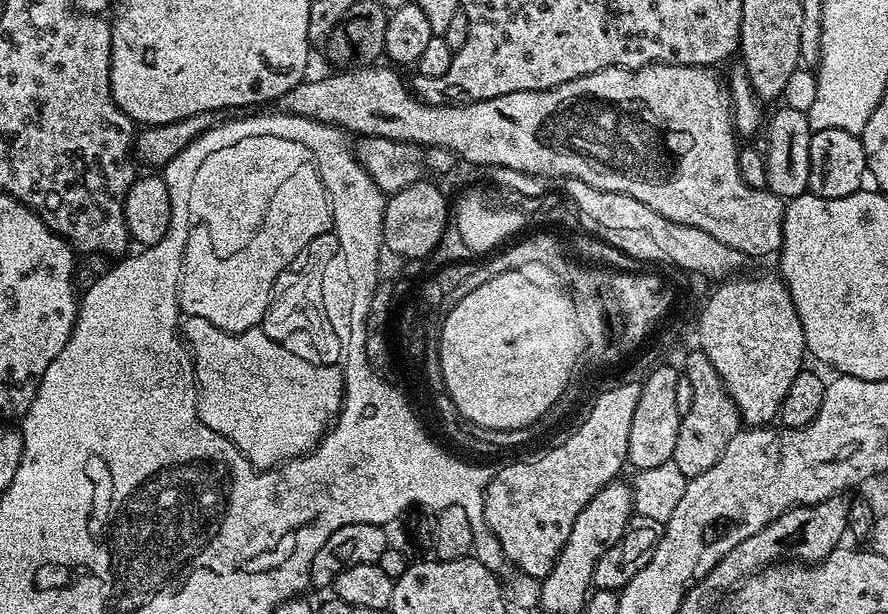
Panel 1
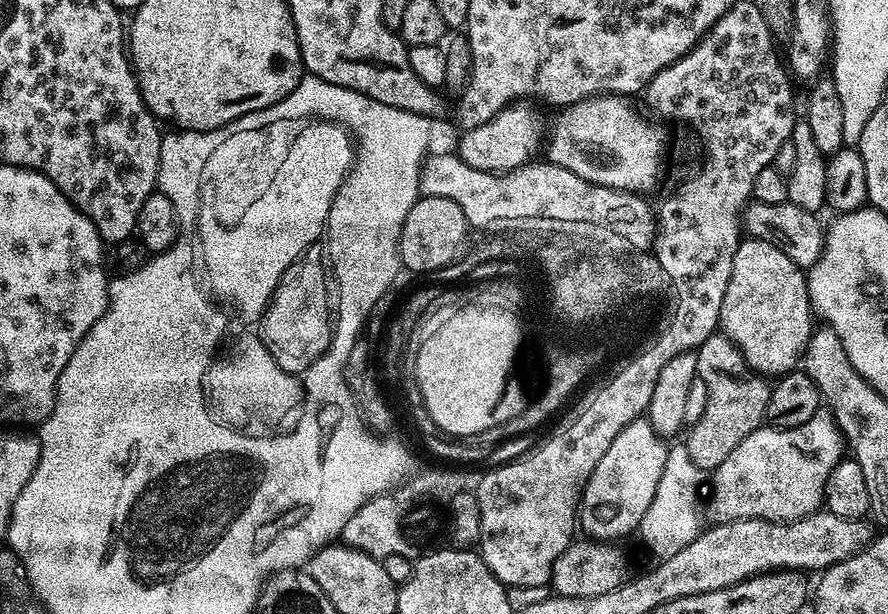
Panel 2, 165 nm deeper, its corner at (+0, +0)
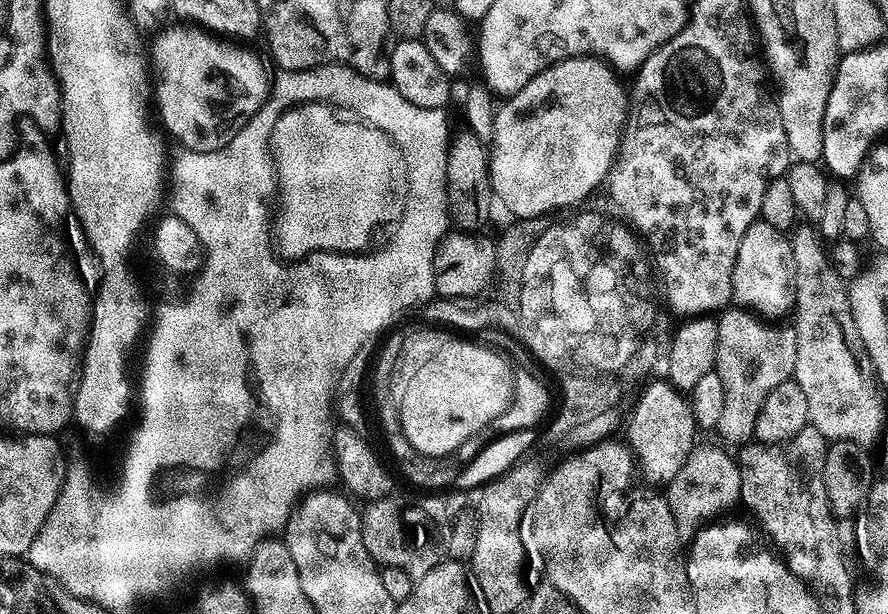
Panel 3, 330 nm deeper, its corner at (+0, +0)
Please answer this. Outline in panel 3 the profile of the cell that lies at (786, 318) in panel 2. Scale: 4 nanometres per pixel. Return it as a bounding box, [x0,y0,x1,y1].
[732,222,793,318]

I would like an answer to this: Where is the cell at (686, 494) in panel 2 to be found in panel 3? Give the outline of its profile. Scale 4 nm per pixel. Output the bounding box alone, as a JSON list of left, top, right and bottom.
[664,445,741,542]

